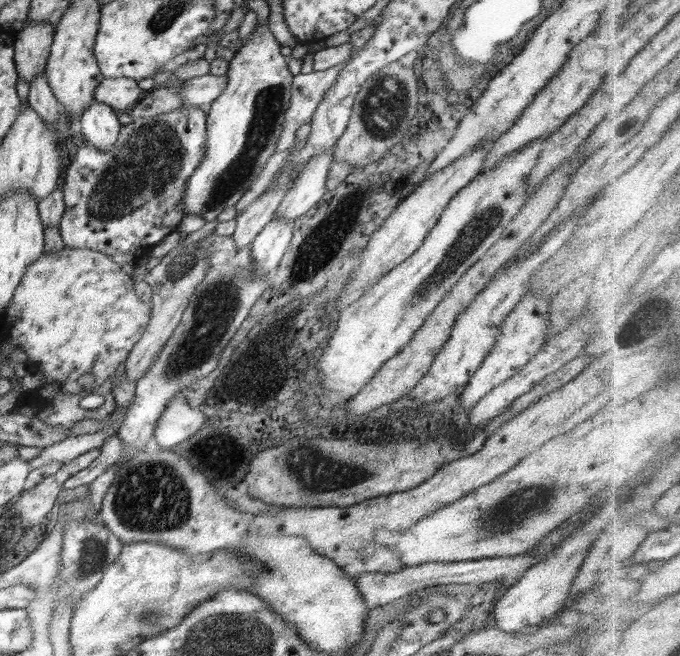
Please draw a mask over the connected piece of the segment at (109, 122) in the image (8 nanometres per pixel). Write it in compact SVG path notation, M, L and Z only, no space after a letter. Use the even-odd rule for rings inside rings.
M95 100L86 110L83 110L83 113L78 118L81 122L83 138L100 152L110 152L119 137L120 129L123 127L118 121L119 115L120 113L111 106Z

